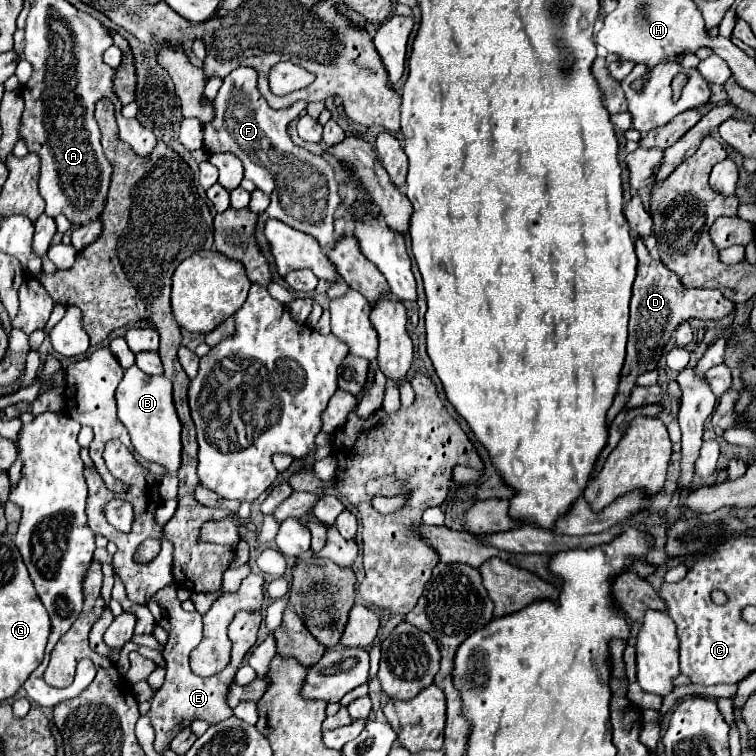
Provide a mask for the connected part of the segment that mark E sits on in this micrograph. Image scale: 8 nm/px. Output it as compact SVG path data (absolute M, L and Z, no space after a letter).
M170 583L164 589L160 589L150 601L148 609L152 611L156 625L160 625L164 631L168 631L168 643L164 647L164 659L166 659L166 679L164 685L158 689L158 693L152 699L152 709L148 713L150 723L154 727L156 739L154 739L154 751L158 755L164 755L168 749L168 743L180 729L184 729L184 721L202 719L212 723L228 719L232 713L232 707L226 703L228 689L234 681L234 675L246 655L246 651L256 643L256 633L260 627L260 613L238 613L230 625L230 641L232 641L232 657L224 671L212 675L212 677L200 677L192 673L190 669L190 653L200 643L200 631L202 631L202 619L200 613L188 613L180 607L180 601L176 597L176 585Z

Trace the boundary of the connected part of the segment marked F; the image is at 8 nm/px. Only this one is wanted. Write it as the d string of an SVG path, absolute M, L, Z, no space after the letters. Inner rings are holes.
M238 67L224 79L224 83L222 83L222 87L220 87L220 91L218 91L218 95L214 99L216 117L212 119L212 123L204 125L204 149L208 153L218 153L218 151L220 153L222 151L234 153L244 163L244 177L254 181L256 187L270 197L270 205L266 209L268 217L278 219L278 221L290 225L296 231L312 235L314 239L318 239L318 243L328 253L336 245L334 211L342 203L342 197L338 193L338 181L336 181L334 169L322 155L314 155L314 153L294 145L290 141L288 133L286 133L288 121L298 117L306 109L306 105L308 105L306 101L296 101L294 105L290 105L286 109L274 111L258 91L258 73L254 69L250 69L250 67Z

